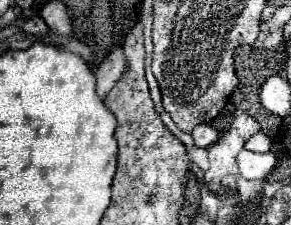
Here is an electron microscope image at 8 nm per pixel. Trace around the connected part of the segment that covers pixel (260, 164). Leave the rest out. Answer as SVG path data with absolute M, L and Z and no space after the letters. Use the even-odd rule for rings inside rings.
M241 150L239 156L237 156L237 164L239 164L239 172L245 178L249 178L249 180L265 178L275 166L275 156L271 152L267 152L267 154L253 154L253 152Z

